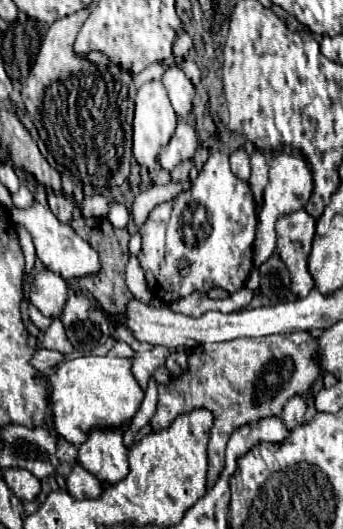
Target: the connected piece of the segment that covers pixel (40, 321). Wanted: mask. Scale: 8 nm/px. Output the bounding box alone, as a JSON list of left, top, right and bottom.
[28,304,52,332]

